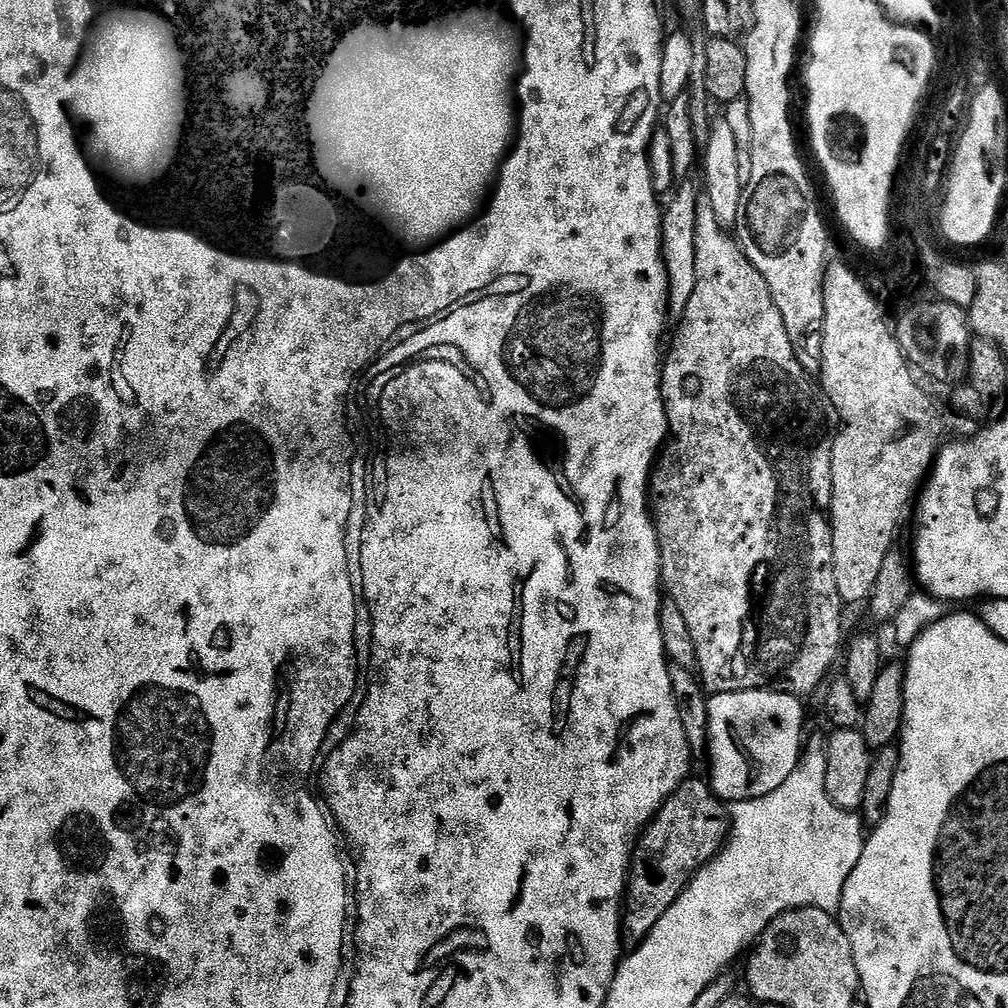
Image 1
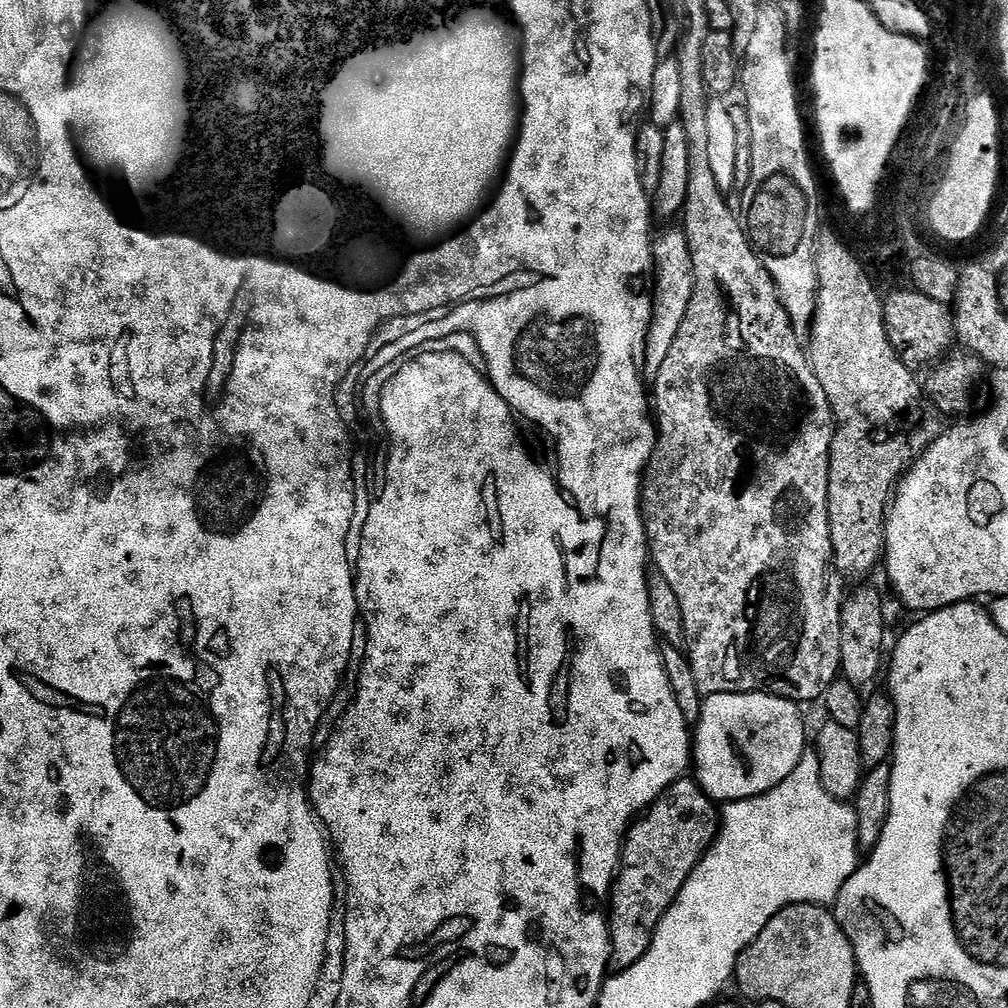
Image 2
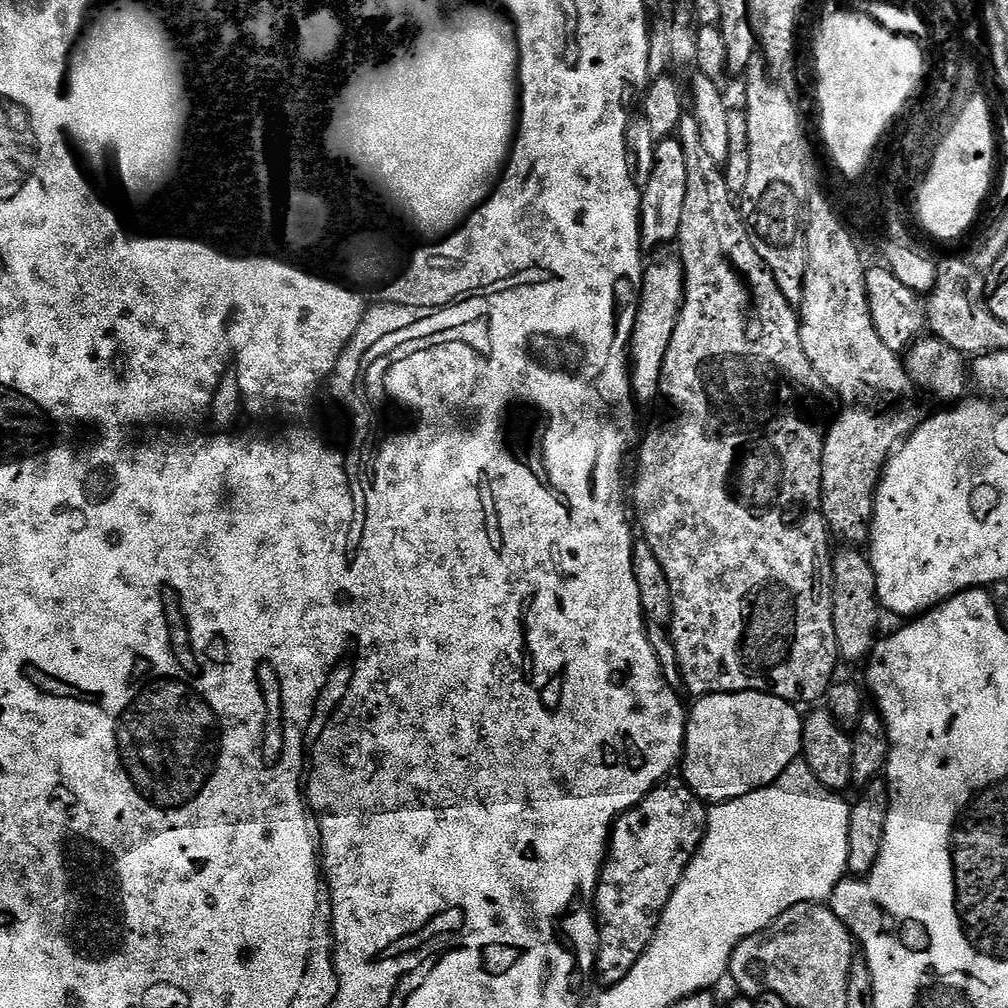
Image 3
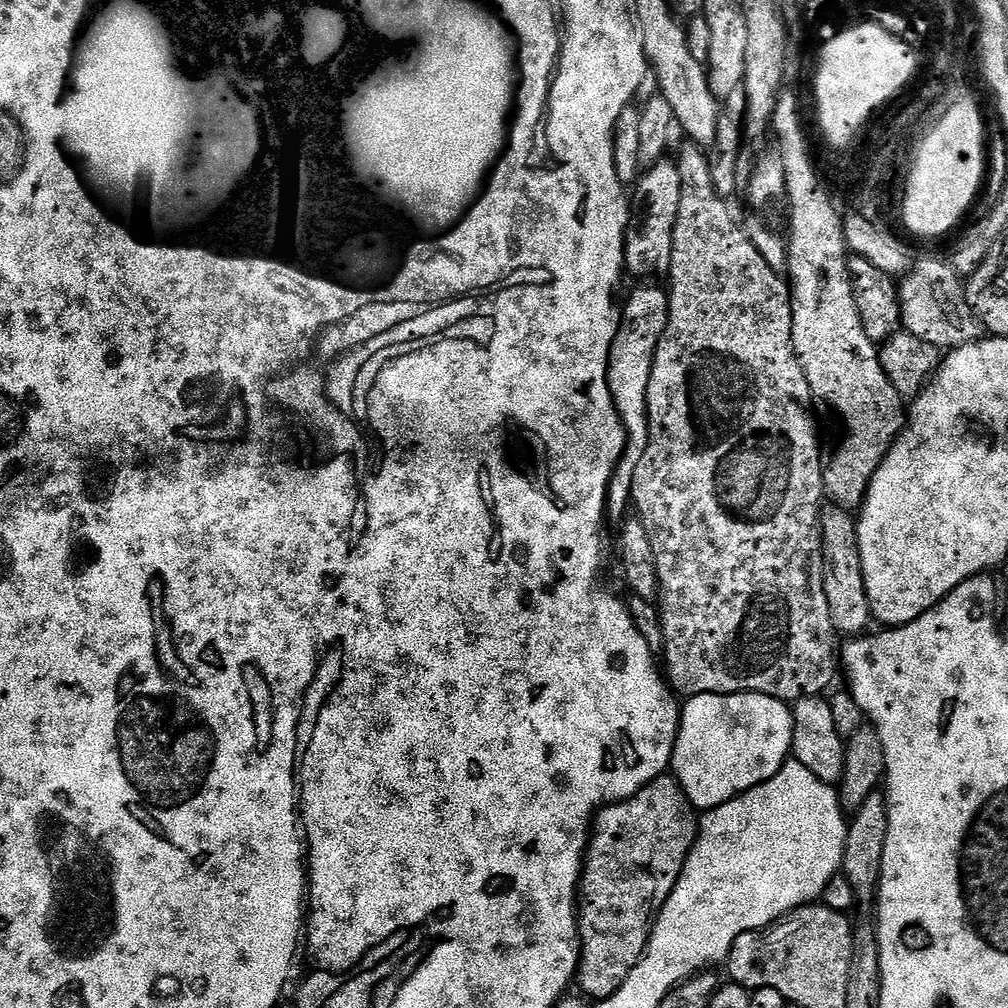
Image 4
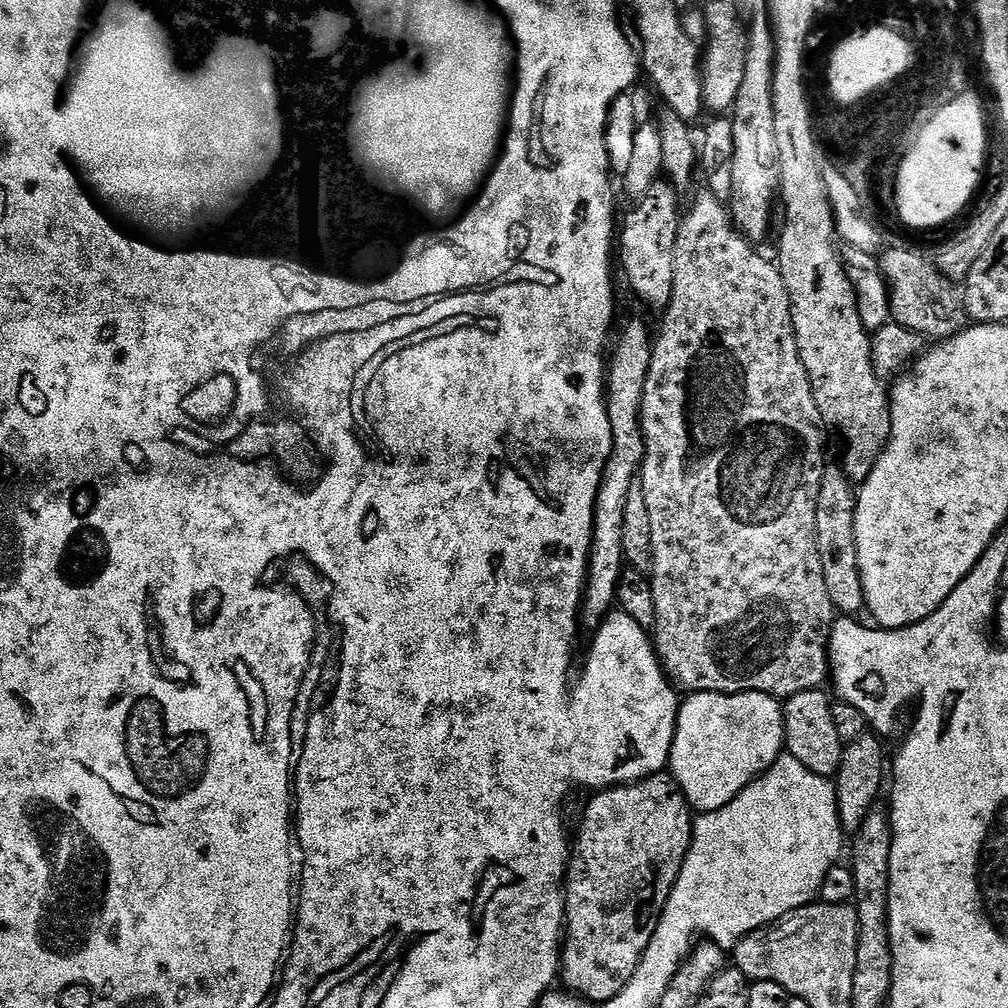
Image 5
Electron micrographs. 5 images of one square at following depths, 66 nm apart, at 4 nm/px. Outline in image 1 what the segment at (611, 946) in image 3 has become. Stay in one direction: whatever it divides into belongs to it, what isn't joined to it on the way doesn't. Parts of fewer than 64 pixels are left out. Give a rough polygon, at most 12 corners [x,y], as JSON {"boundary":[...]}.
{"boundary":[[682,781],[632,850],[622,932],[639,942],[720,853],[729,809]]}

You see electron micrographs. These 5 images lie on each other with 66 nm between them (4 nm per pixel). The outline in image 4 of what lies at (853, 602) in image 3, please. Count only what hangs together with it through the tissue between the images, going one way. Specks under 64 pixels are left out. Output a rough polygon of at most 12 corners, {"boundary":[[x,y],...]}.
{"boundary":[[839,505],[820,518],[824,580],[837,633],[872,622],[857,519]]}

